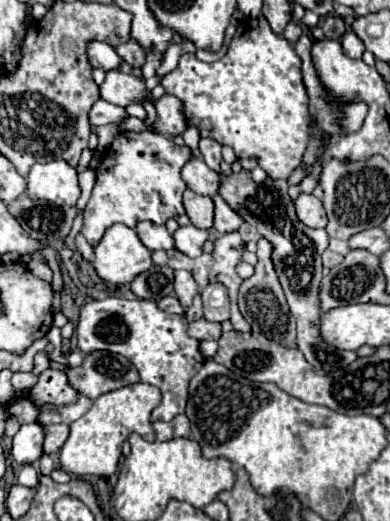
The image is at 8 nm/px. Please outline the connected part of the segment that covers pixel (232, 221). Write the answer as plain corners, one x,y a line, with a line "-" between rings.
215,194
215,196
211,196
211,198
213,198
213,202
215,202
215,222
213,222
213,228
215,228
219,234
237,230
237,228
243,224
243,218
241,218
237,212
233,212
219,194

